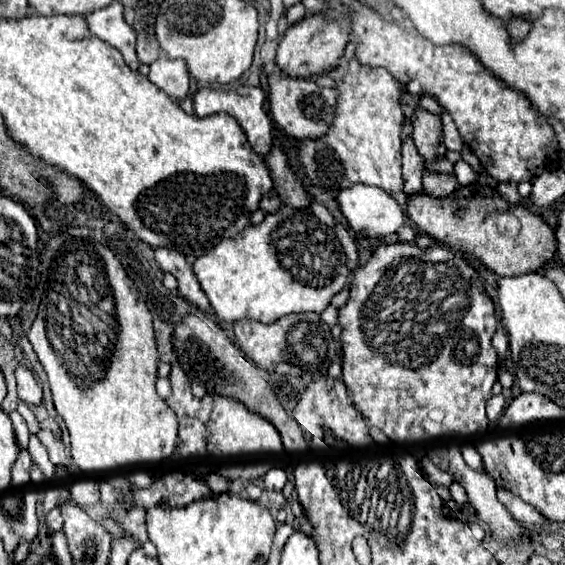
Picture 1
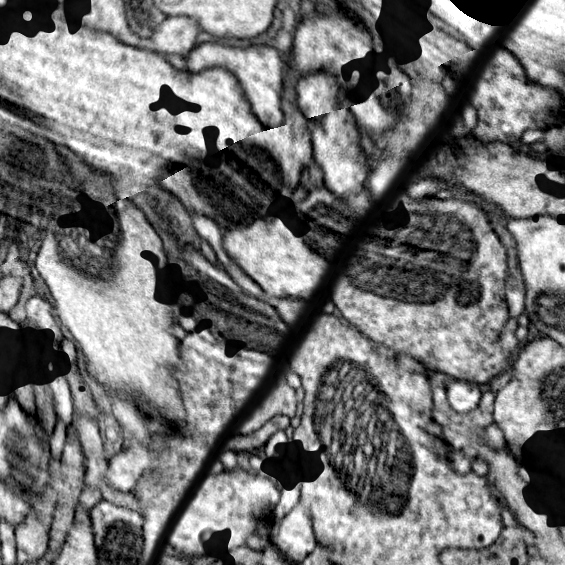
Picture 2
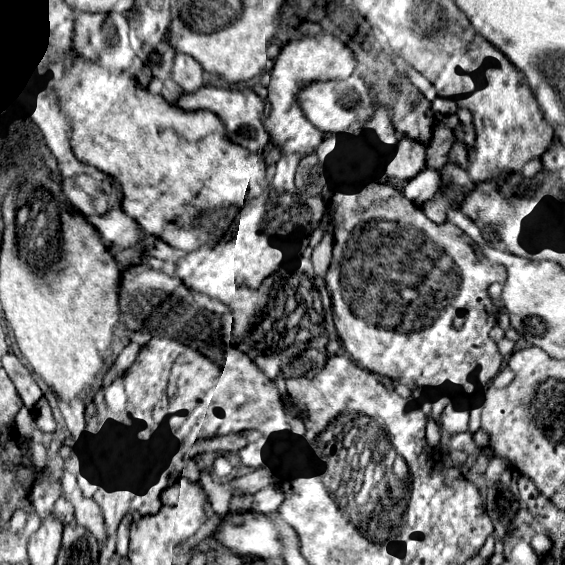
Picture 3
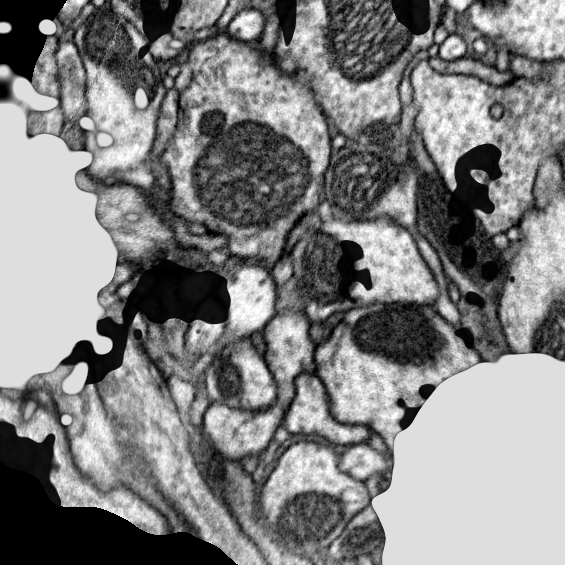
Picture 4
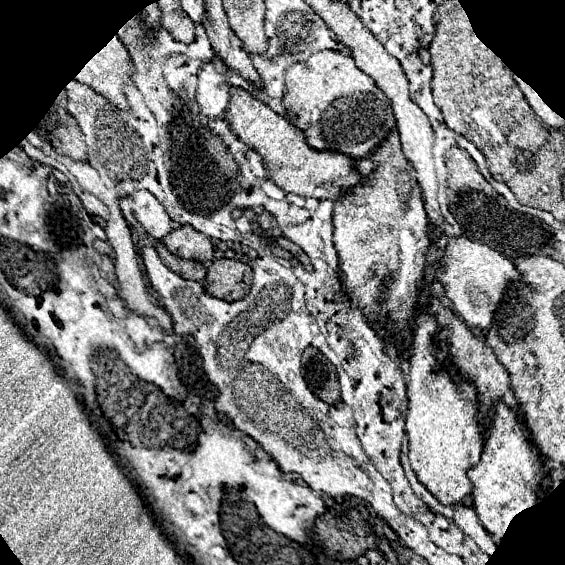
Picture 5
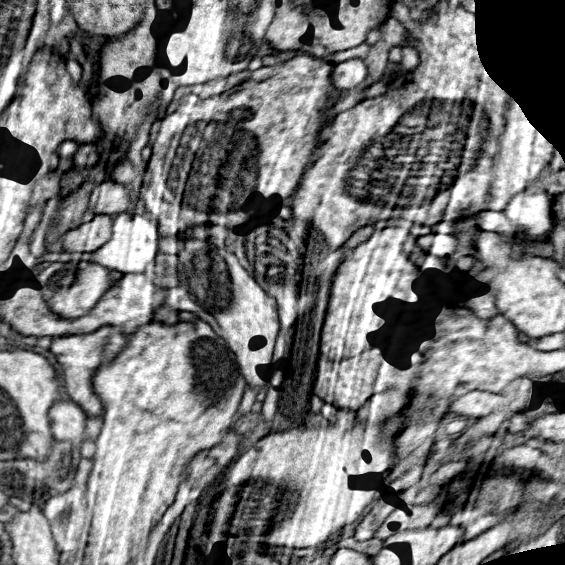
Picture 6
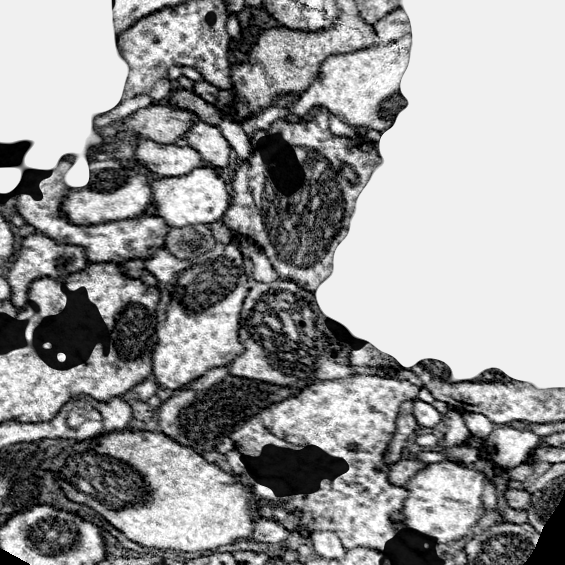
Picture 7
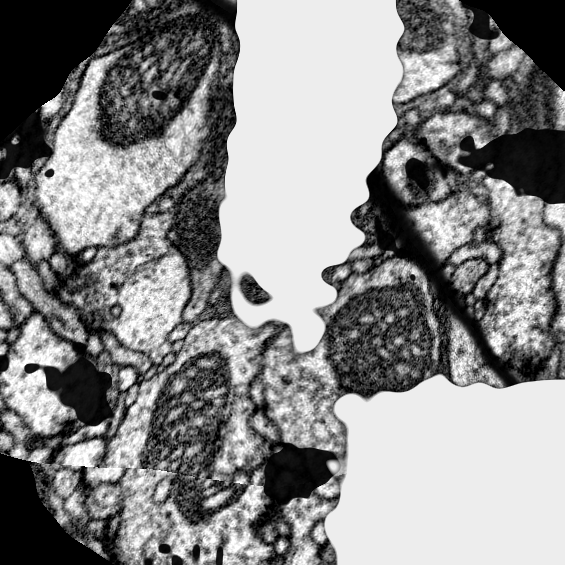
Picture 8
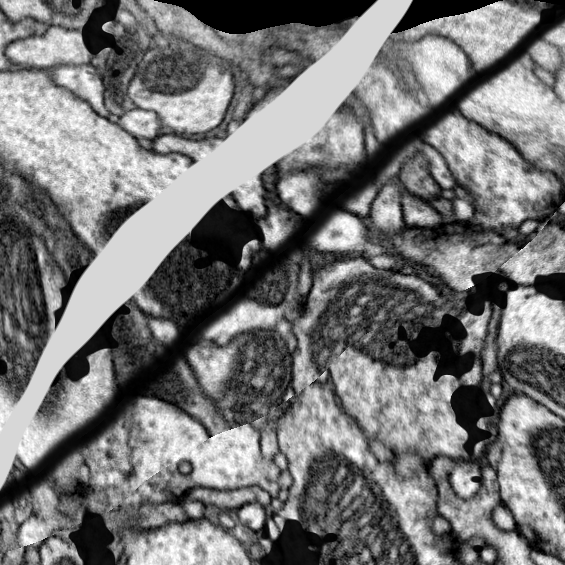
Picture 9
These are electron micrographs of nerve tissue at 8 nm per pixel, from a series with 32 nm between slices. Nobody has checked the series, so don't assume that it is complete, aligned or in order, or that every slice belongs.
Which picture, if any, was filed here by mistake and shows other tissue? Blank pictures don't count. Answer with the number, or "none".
5

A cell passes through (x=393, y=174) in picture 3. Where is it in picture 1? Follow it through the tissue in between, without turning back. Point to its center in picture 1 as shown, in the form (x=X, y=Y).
(x=413, y=165)

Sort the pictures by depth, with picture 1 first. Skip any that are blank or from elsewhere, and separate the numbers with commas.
1, 8, 9, 2, 4, 6, 7, 3

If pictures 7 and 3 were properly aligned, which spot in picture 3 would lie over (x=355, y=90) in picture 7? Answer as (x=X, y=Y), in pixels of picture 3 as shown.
(x=536, y=291)

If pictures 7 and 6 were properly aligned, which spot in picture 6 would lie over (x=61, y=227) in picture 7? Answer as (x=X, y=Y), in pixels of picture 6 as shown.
(x=71, y=323)

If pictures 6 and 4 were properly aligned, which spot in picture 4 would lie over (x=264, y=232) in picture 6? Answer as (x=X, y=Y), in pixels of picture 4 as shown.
(x=341, y=173)

